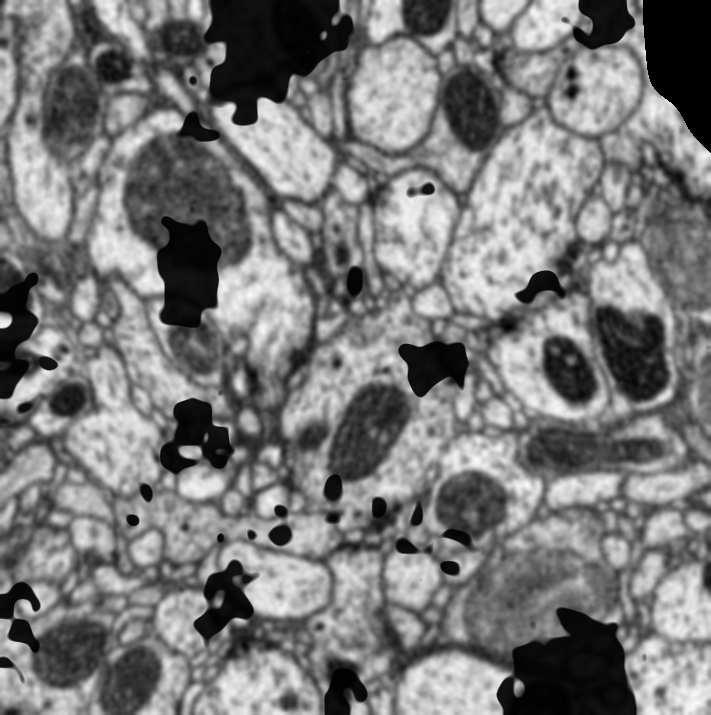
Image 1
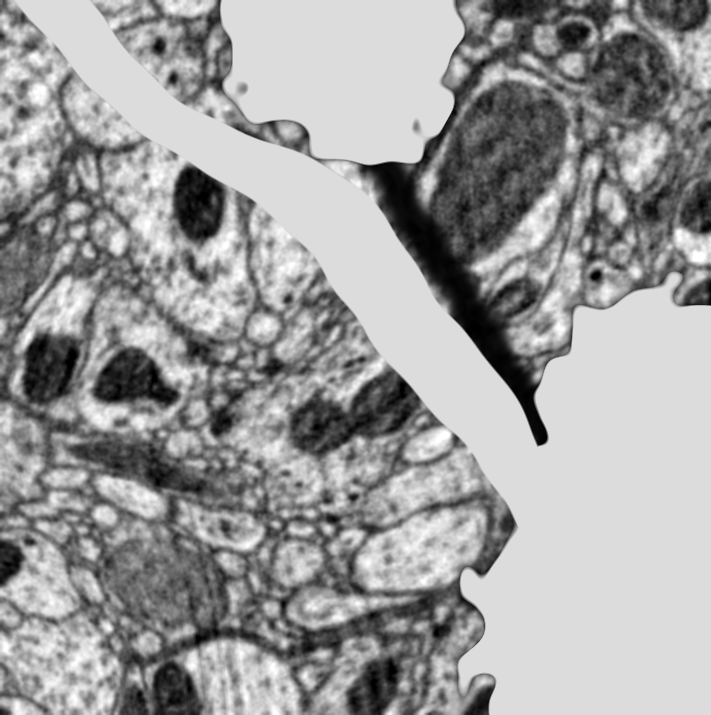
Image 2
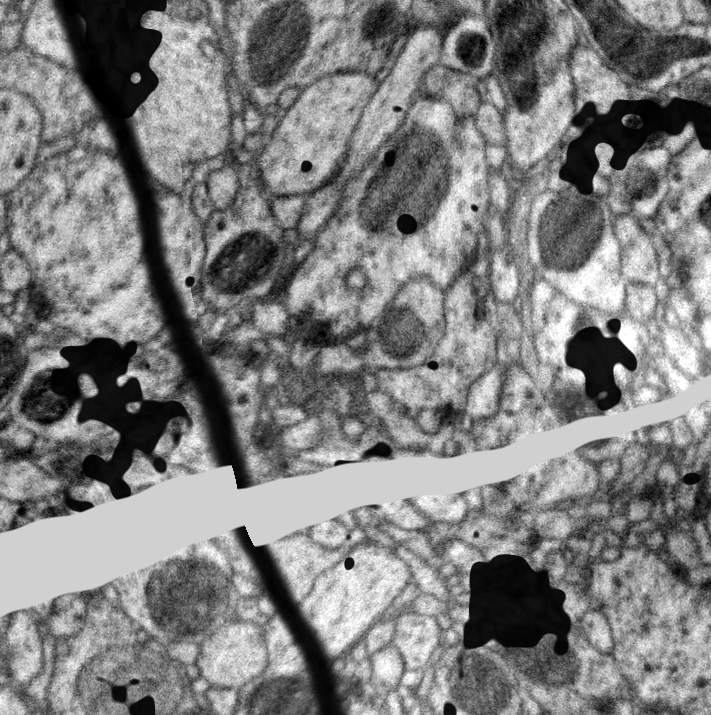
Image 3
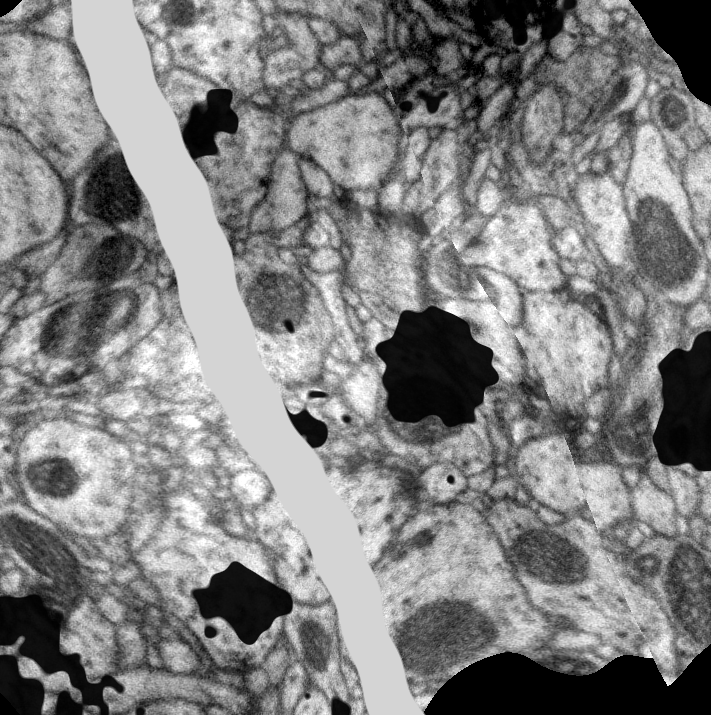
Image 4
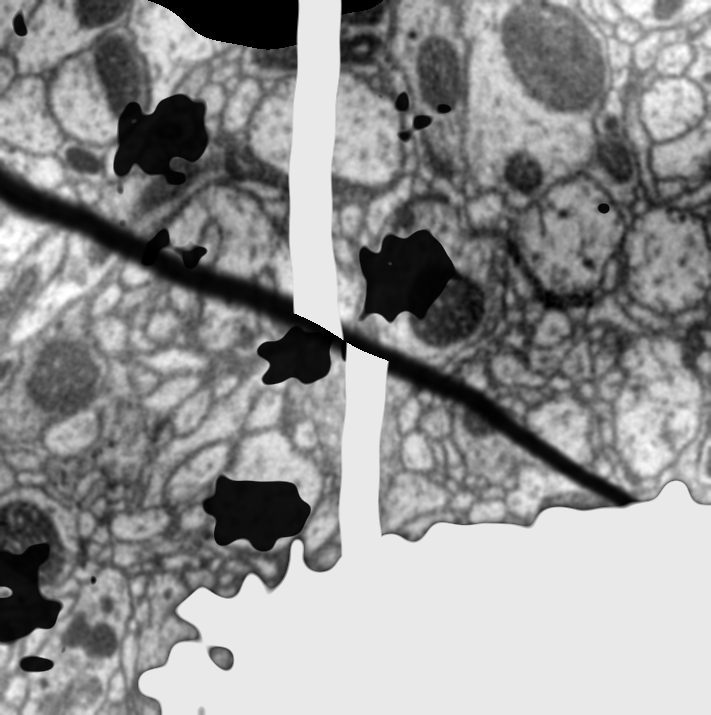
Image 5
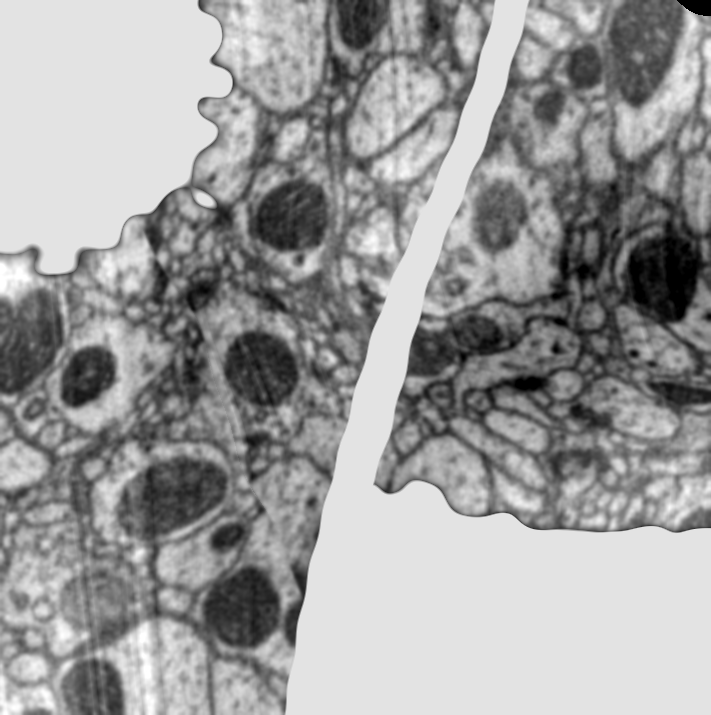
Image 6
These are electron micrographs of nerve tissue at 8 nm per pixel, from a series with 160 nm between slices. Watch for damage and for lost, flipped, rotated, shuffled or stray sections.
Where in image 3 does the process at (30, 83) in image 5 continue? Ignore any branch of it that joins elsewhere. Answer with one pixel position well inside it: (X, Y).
(600, 93)

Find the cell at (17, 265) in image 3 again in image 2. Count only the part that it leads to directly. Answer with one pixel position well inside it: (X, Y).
(110, 234)

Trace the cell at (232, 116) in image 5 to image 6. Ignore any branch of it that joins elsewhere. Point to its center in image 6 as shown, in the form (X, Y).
(468, 29)

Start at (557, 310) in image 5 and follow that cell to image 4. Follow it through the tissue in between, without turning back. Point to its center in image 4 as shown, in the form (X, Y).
(251, 488)

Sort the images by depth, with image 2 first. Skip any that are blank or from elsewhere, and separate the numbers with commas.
2, 1, 3, 6, 4, 5

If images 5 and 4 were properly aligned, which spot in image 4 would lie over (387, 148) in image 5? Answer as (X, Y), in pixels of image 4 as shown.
(546, 473)

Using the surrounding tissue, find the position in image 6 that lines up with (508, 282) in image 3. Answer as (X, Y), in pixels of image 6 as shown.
(588, 304)

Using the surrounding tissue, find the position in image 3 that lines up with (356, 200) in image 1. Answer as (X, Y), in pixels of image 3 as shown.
(213, 209)

